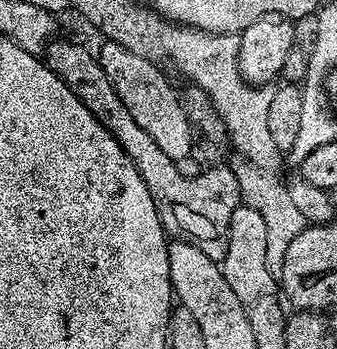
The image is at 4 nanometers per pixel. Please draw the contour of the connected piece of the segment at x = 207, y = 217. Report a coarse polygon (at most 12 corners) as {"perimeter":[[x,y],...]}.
{"perimeter":[[73,41],[43,60],[115,135],[166,234],[227,255],[242,204],[230,169],[178,172]]}

